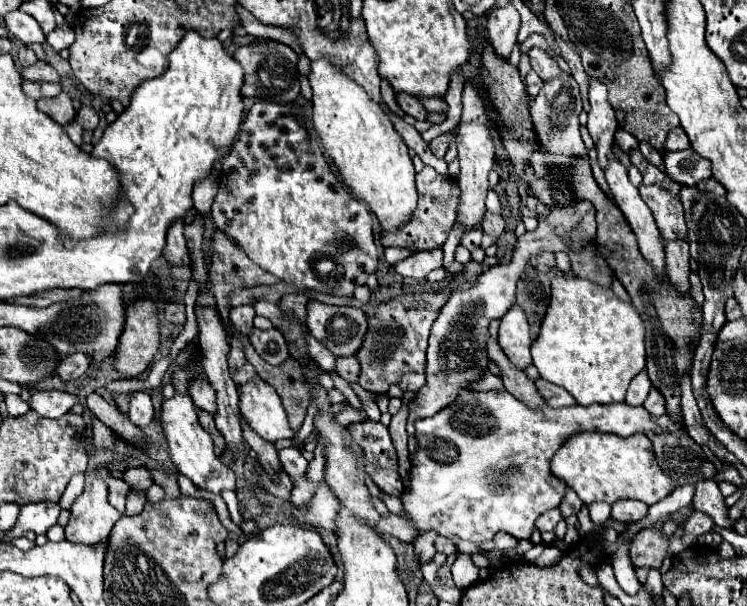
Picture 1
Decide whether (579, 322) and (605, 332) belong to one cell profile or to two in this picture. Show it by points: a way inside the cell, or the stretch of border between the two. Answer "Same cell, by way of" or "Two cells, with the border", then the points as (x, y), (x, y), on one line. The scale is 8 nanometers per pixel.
Same cell, by way of (591, 328)

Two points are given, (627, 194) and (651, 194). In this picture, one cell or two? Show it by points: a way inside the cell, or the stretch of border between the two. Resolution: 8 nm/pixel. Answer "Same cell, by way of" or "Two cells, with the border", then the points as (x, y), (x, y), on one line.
Two cells, with the border (638, 188), (641, 199), (649, 206), (657, 222), (661, 237), (665, 241)

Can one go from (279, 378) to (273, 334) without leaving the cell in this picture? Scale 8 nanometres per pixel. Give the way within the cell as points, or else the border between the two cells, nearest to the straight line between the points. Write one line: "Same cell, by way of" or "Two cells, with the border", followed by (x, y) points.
Two cells, with the border (248, 338), (255, 351), (268, 364), (278, 367), (285, 363), (290, 356)

